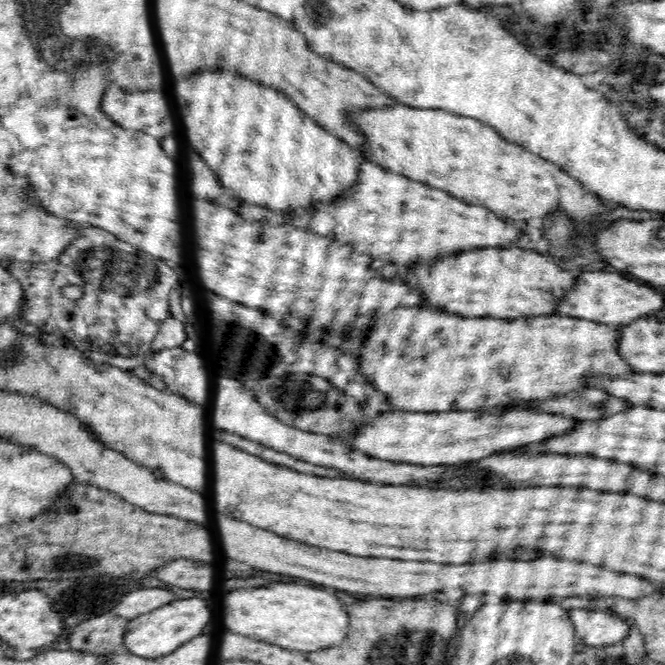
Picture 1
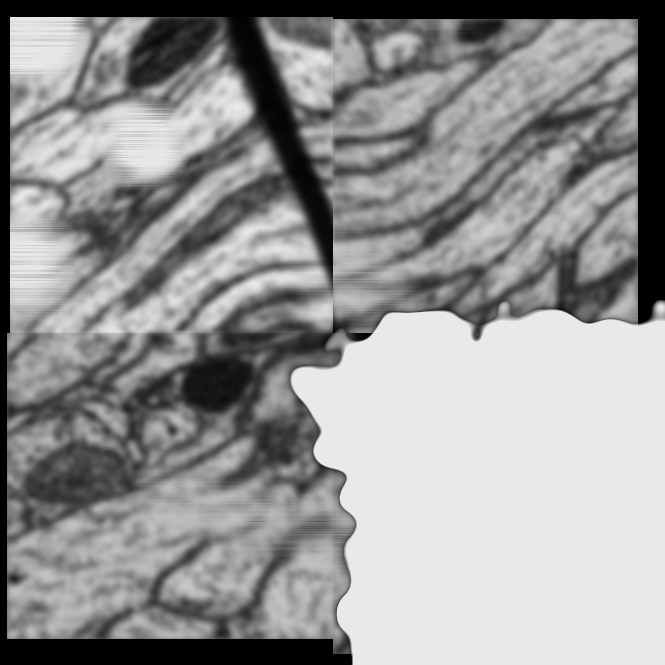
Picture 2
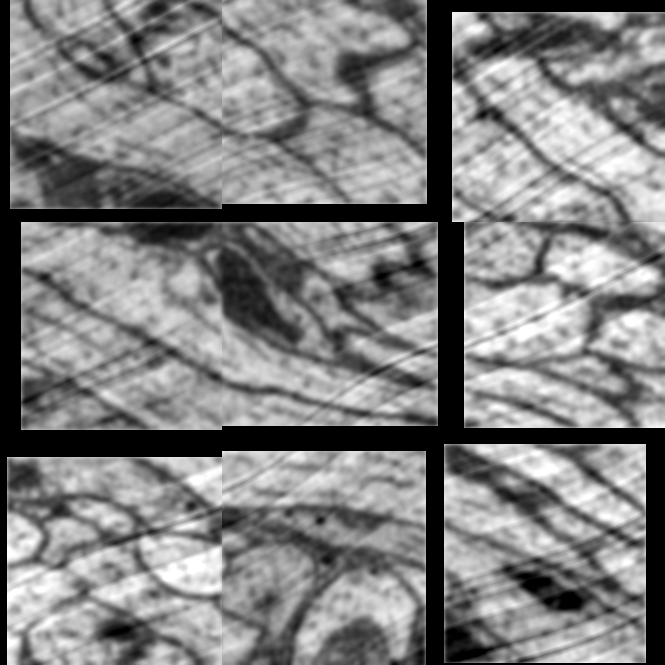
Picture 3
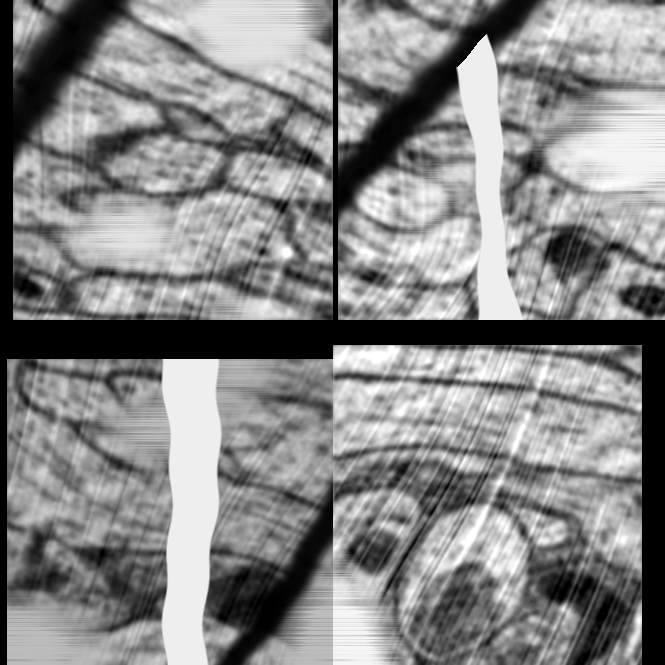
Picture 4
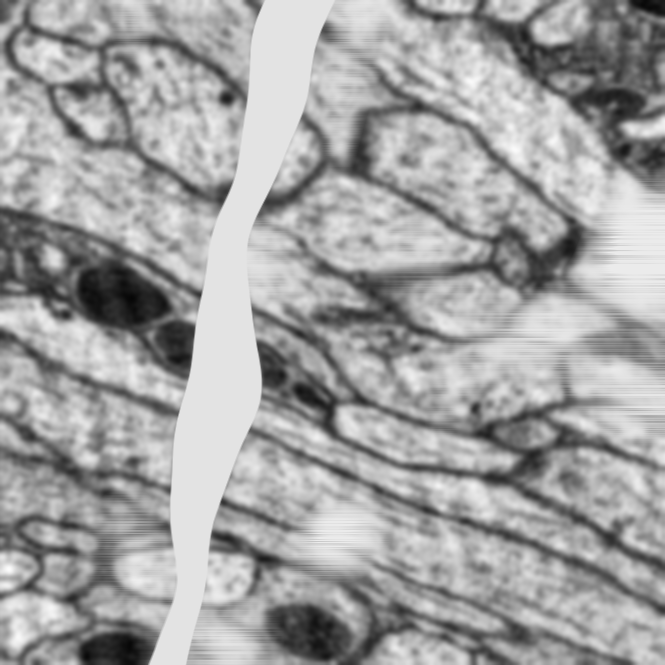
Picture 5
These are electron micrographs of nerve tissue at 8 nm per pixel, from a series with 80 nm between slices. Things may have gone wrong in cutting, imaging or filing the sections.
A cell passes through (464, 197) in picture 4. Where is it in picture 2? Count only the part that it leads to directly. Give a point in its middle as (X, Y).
(104, 181)

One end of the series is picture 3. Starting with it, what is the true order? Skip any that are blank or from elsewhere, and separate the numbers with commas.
3, 4, 5, 1, 2

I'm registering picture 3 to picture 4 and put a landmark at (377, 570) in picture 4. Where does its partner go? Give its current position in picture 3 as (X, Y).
(276, 621)

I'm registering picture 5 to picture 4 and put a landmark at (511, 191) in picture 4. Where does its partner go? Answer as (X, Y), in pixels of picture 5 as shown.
(65, 582)

